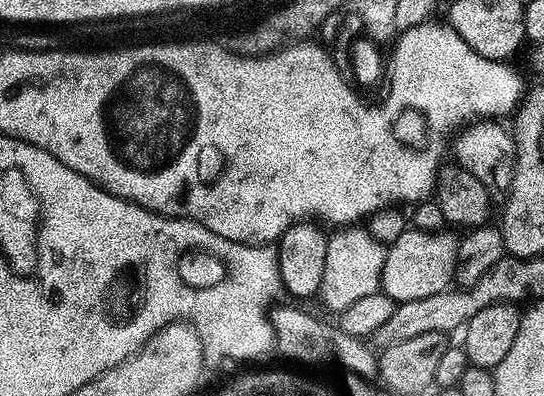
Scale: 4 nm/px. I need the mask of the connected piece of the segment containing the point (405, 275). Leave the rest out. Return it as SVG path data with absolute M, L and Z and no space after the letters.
M413 227L407 228L386 250L381 292L389 295L395 303L436 295L451 288L457 262L458 241L450 231L425 233Z

